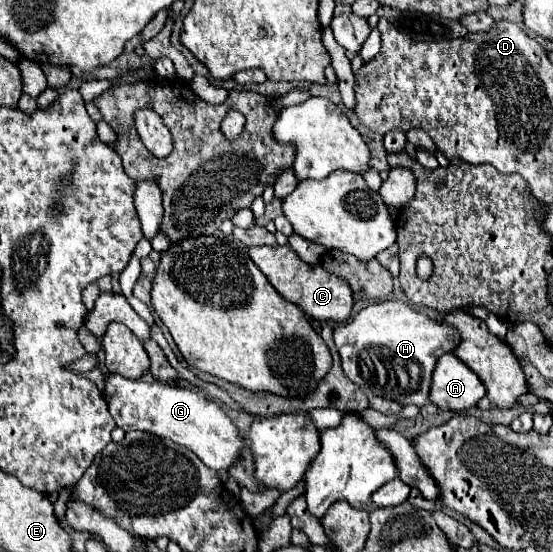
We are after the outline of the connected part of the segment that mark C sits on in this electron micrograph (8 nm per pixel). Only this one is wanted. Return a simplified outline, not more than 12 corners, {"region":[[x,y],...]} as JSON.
{"region":[[286,247],[248,255],[308,317],[342,323],[350,287]]}

